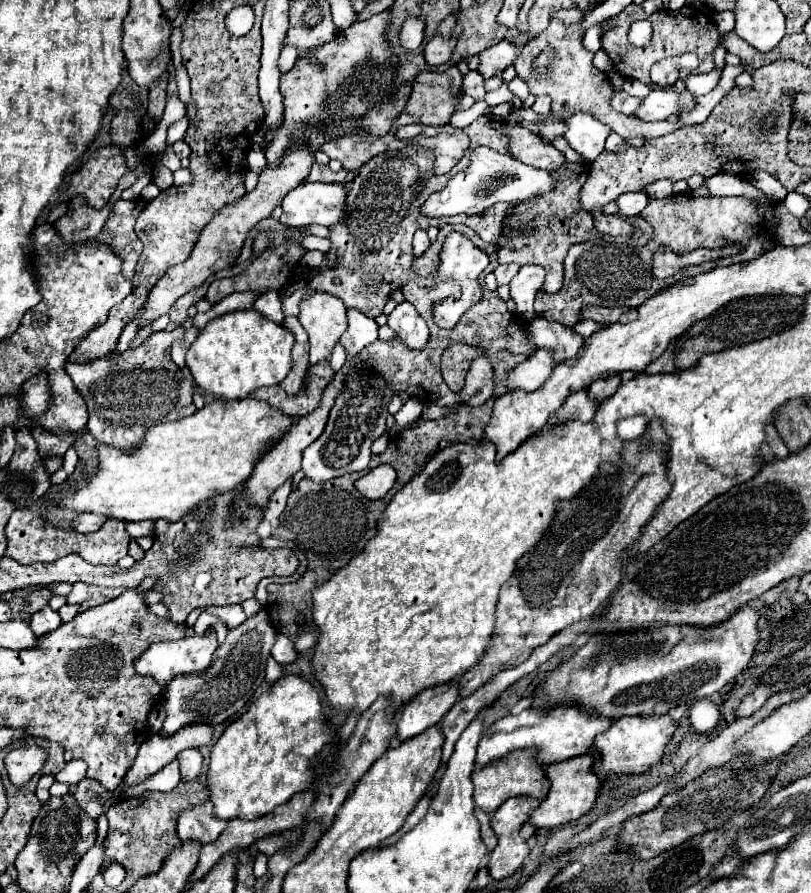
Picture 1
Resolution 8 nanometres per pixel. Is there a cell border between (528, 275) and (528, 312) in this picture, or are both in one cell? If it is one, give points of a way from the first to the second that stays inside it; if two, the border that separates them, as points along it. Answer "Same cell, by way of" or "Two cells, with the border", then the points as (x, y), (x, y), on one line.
Same cell, by way of (527, 293)

